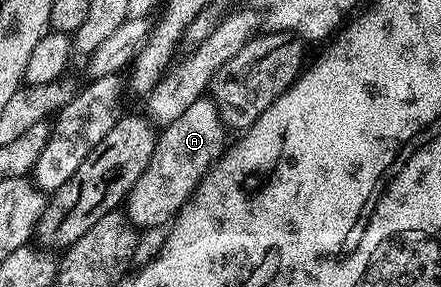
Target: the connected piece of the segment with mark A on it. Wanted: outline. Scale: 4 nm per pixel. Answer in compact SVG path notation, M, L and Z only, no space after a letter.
M207 97L193 101L193 105L189 105L181 117L177 117L177 121L158 132L153 157L145 173L137 177L137 185L133 185L125 200L125 214L136 228L166 228L174 220L199 188L207 172L219 162L225 150L223 134L223 122L214 103Z

